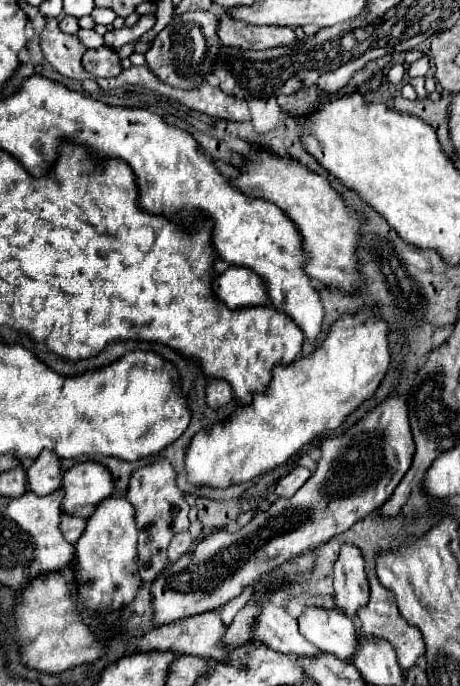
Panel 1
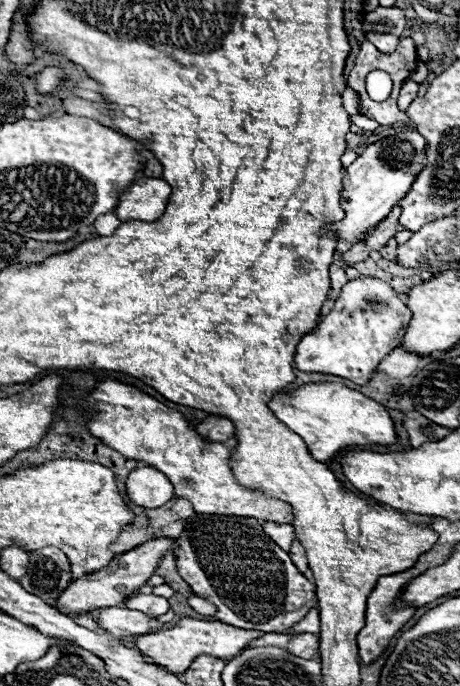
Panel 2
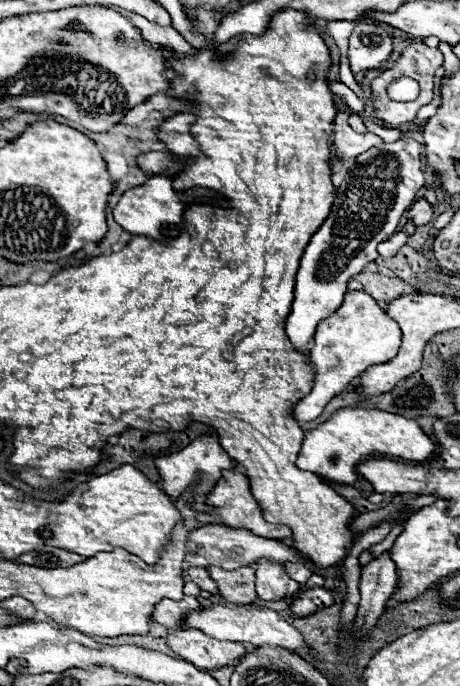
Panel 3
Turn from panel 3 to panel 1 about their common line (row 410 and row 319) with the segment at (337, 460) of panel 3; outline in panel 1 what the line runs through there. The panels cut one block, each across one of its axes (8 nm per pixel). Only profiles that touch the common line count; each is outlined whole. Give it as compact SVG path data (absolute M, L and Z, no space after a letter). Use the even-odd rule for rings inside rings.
M358 310L354 314L340 316L330 328L332 330L328 332L326 340L312 354L302 356L288 366L274 366L268 392L254 394L252 404L238 406L226 422L216 422L208 430L200 430L190 440L184 464L188 482L192 486L228 488L234 484L250 482L252 478L284 464L296 450L300 450L310 440L330 430L336 430L350 412L354 412L364 400L374 396L392 360L386 320L382 320L376 310Z

